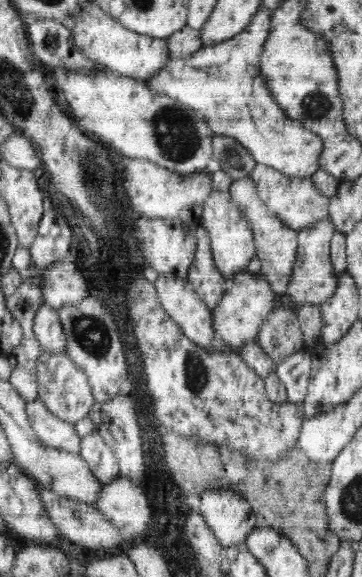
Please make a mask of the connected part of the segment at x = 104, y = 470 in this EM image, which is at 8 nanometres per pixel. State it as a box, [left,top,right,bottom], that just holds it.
[79,432,120,485]

